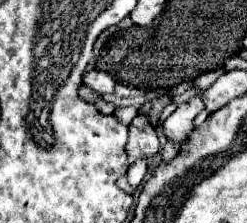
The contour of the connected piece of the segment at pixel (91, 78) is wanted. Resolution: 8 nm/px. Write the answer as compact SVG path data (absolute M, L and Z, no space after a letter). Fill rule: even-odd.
M96 69L86 71L82 77L82 83L86 87L90 87L92 91L96 91L98 95L110 95L114 91L114 85L116 85L116 81L108 73L96 71Z

